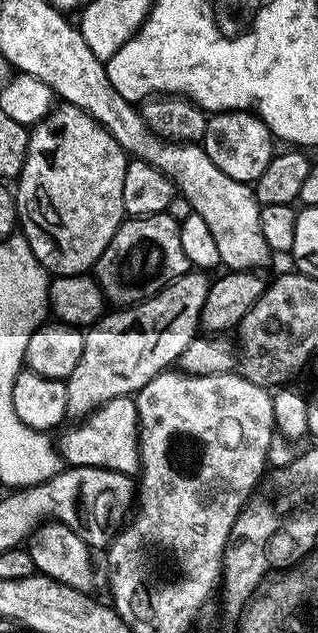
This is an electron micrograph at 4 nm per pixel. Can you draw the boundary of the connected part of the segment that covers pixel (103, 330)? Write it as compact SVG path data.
M188 270L184 276L167 285L156 296L139 302L143 304L135 304L124 312L113 313L112 316L111 313L104 315L103 319L86 333L83 358L65 381L70 407L74 411L76 408L77 411L83 412L82 414L90 414L118 396L134 397L159 372L168 371L174 365L171 363L174 360L176 363L182 357L183 351L200 335L203 308L207 305L207 296L211 293L213 283L212 277L207 276L210 275L203 270Z

